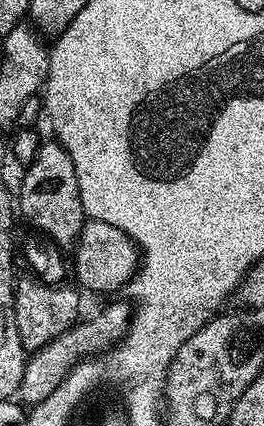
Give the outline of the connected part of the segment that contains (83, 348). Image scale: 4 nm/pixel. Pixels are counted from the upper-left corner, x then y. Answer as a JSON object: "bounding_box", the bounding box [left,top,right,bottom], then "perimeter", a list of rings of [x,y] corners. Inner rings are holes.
{"bounding_box":[18,300,133,407],"perimeter":[[[126,300],[123,301],[115,301],[112,305],[105,306],[96,317],[91,317],[88,321],[80,320],[45,347],[34,350],[26,358],[23,367],[18,400],[27,407],[40,405],[45,399],[49,399],[49,395],[64,381],[67,372],[74,365],[92,355],[99,355],[102,349],[109,348],[114,341],[122,342],[133,316],[132,306]]]}

